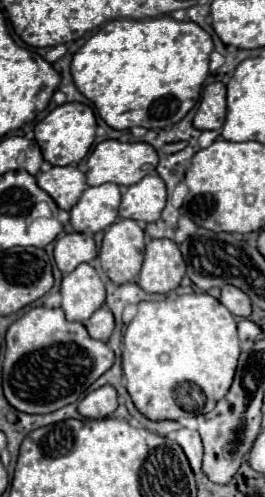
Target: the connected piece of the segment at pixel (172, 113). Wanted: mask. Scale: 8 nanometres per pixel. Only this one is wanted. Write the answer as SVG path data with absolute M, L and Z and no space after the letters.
M173 17L157 19L113 19L107 21L75 55L71 61L71 75L77 89L97 107L101 119L119 131L131 127L165 129L179 123L199 101L201 87L209 75L209 55L213 51L211 35L197 23L175 21Z

